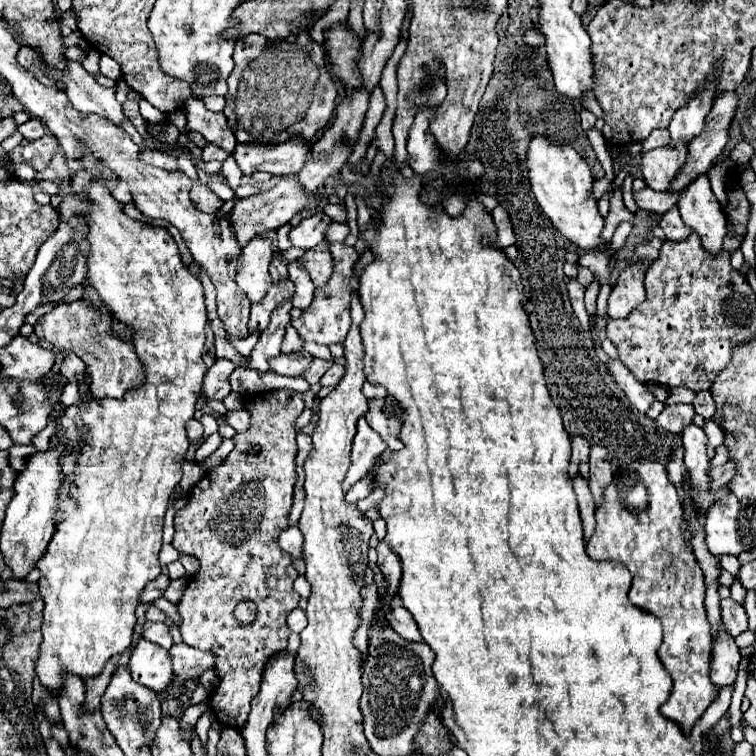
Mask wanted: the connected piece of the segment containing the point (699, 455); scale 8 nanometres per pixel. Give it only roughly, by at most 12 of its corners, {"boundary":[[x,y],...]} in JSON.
{"boundary":[[689,423],[681,431],[695,501],[705,513],[709,491],[707,437]]}

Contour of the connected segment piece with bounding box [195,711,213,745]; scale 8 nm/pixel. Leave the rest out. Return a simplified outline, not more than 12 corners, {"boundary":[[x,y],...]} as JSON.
{"boundary":[[206,711],[198,719],[196,733],[205,745],[213,722],[212,713]]}

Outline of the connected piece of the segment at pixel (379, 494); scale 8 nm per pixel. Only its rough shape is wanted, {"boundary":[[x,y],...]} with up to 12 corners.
{"boundary":[[373,489],[357,503],[359,511],[371,521],[379,519],[377,505],[383,499],[381,489]]}

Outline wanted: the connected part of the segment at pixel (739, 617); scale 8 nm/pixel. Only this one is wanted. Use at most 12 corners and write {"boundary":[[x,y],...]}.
{"boundary":[[721,599],[721,617],[733,639],[749,629],[743,605]]}

